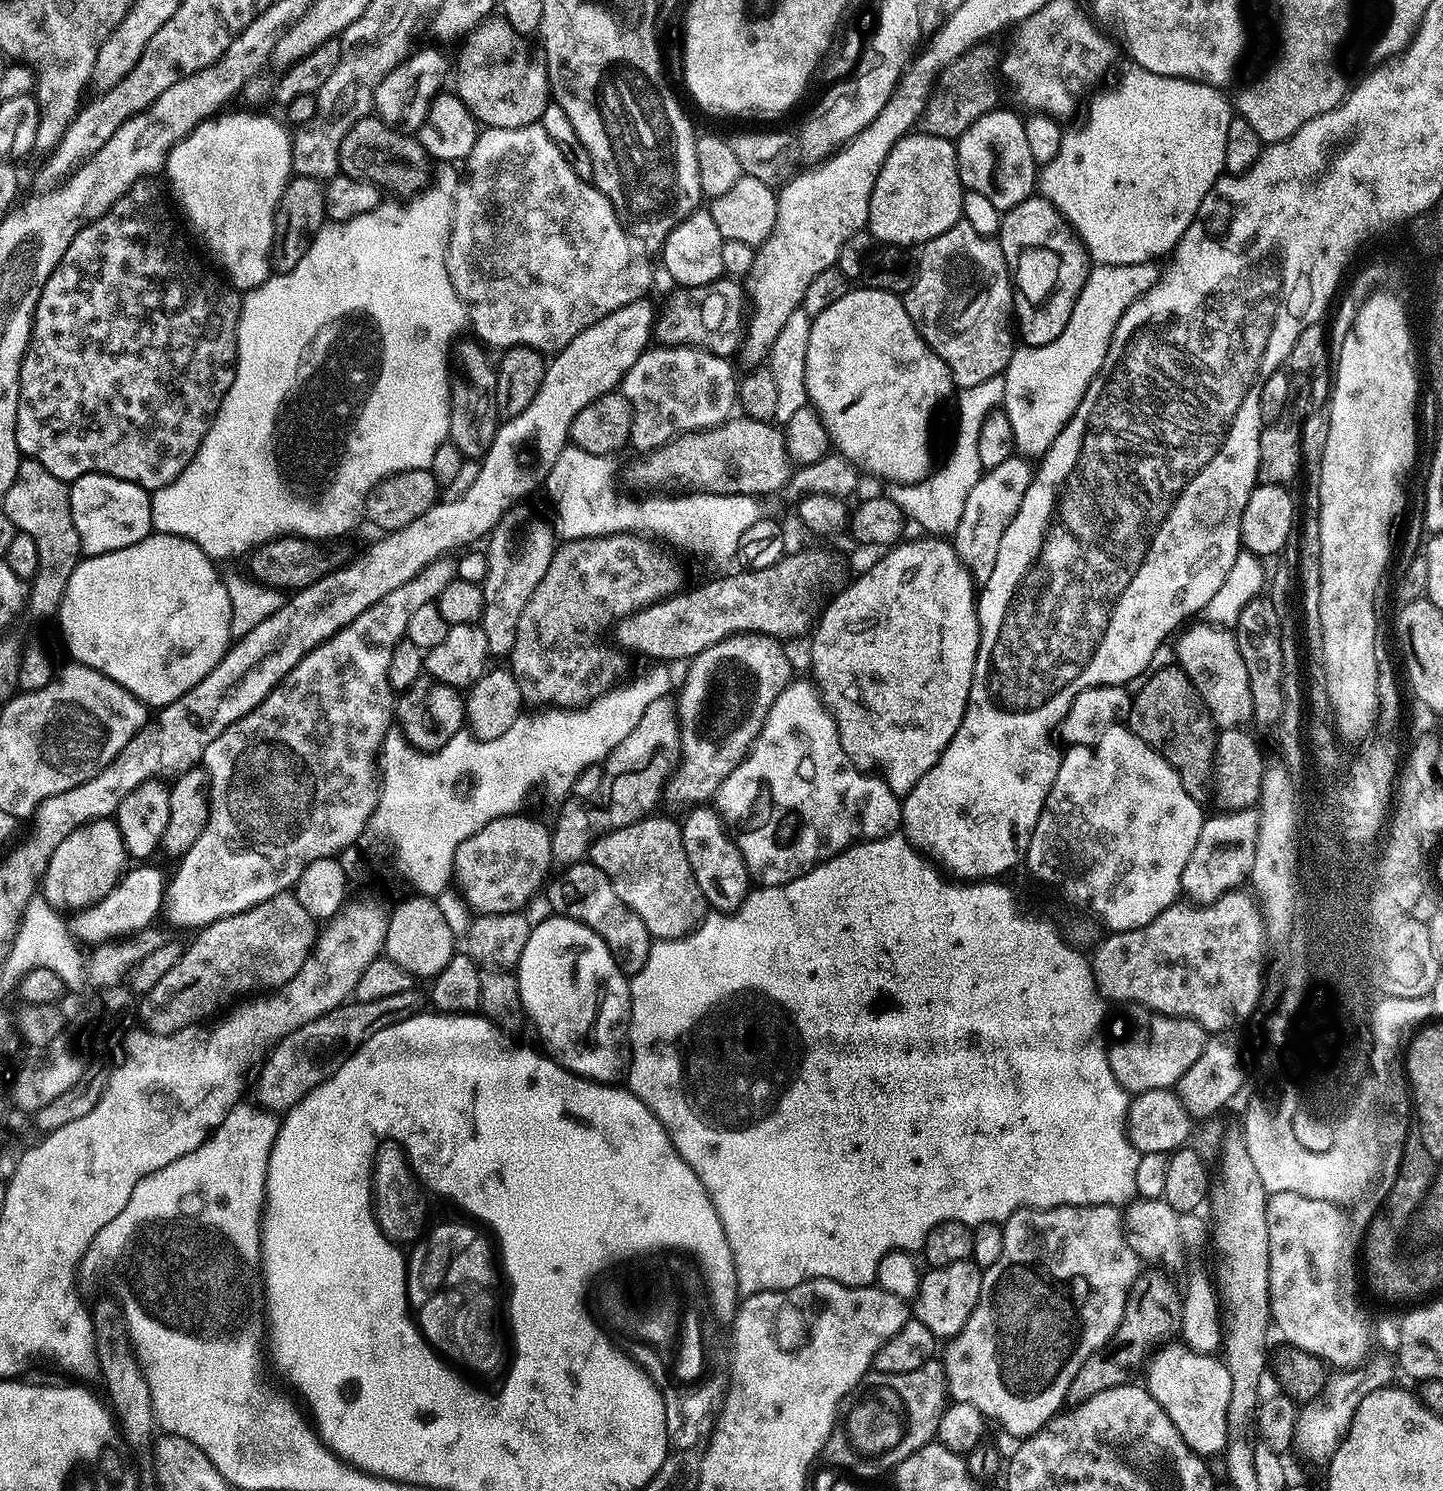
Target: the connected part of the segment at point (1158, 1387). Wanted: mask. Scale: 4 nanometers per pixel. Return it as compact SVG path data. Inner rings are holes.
M1183 1343L1165 1345L1146 1370L1146 1387L1166 1410L1170 1422L1182 1434L1186 1446L1197 1456L1219 1457L1228 1447L1228 1411L1230 1410L1230 1370L1223 1359L1190 1351Z

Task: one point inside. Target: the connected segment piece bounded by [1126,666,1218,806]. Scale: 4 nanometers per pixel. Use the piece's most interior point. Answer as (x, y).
(1168, 713)

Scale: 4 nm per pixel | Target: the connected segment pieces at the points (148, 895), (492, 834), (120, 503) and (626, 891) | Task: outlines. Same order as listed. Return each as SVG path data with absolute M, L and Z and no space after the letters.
M136 866L136 869L125 871L120 877L120 883L114 886L114 890L110 890L110 894L106 894L106 898L102 898L94 906L82 908L71 913L71 918L67 921L67 928L72 939L81 945L97 946L99 944L107 944L109 942L119 941L121 938L131 937L151 925L156 919L155 916L161 915L162 909L166 904L166 876L159 872L156 868L144 868L148 866Z
M525 814L494 818L478 834L466 838L456 851L455 883L460 883L464 900L476 914L519 912L524 903L545 887L554 868L552 833L540 820Z
M87 472L71 481L70 514L74 514L74 530L80 535L80 550L85 557L110 554L142 538L152 535L152 498L149 489L134 482L119 480L101 472Z
M653 814L637 818L632 824L624 824L621 828L613 828L604 832L588 848L587 859L608 875L614 890L618 890L618 898L646 922L646 930L656 940L677 940L679 936L687 936L706 915L704 895L694 878L694 870L690 870L690 858L686 854L686 846L682 846L680 824L667 820L661 814Z

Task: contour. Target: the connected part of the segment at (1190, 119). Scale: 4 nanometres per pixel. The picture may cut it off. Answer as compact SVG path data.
M1129 67L1129 72L1117 82L1113 88L1100 92L1088 104L1088 117L1081 128L1068 128L1062 138L1062 146L1058 146L1058 154L1049 164L1043 165L1038 172L1038 192L1044 199L1055 206L1057 212L1070 225L1072 232L1079 237L1088 259L1093 265L1109 264L1110 266L1126 266L1138 262L1159 261L1159 256L1167 257L1176 247L1176 243L1186 234L1190 222L1198 214L1198 206L1202 206L1202 198L1214 187L1224 172L1226 162L1226 130L1230 130L1230 122L1234 118L1234 110L1224 98L1219 87L1194 80L1184 80L1181 76L1163 76L1154 74L1145 68Z

